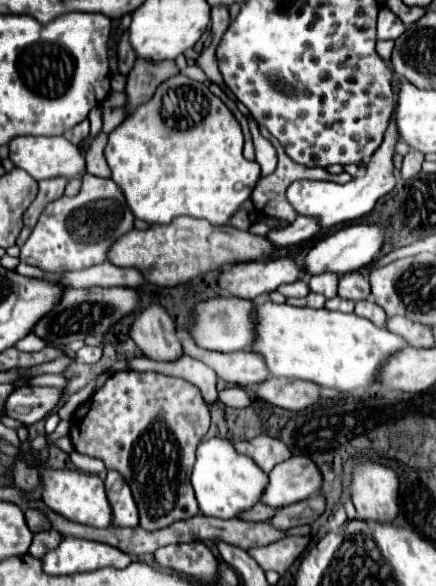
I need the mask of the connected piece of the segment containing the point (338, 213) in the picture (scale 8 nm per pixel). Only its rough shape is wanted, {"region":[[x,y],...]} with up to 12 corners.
{"region":[[397,125],[363,177],[343,187],[297,181],[287,191],[299,215],[325,229],[367,215],[395,187]]}

